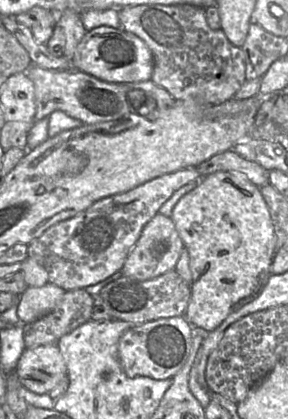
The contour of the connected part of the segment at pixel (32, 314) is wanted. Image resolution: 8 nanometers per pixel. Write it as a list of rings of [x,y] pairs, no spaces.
[[[47,283],[41,287],[28,287],[20,295],[17,316],[21,323],[29,324],[51,312],[61,300],[65,290]]]

